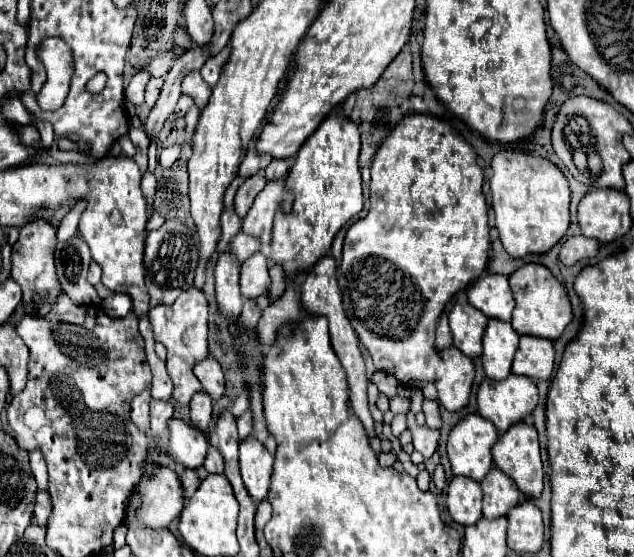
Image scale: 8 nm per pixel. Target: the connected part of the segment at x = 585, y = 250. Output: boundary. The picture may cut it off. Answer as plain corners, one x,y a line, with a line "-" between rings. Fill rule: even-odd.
582,234
570,236
560,248
560,262
566,266
572,266
574,262
592,258
598,254
598,246
600,242
596,242
594,238
584,238

